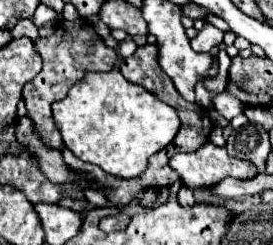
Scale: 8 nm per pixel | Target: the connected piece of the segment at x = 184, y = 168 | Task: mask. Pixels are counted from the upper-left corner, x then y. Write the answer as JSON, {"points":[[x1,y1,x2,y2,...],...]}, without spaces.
{"points":[[207,141,195,153,177,153,169,159,169,167,179,173,181,181,189,189,215,185,225,177,251,179,257,175,253,163,229,157,225,147,217,147]]}

